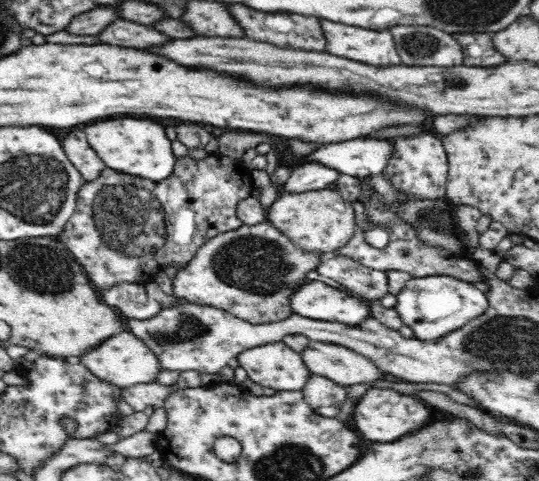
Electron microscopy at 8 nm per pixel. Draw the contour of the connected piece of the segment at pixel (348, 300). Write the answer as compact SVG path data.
M310 280L309 283L302 285L300 289L297 289L293 293L290 303L294 314L307 317L311 320L337 322L338 324L346 325L360 325L362 321L372 317L370 303L374 303L374 300L368 300L362 296L358 297L358 294L350 295L344 289L332 287L332 285L327 285L322 281Z

